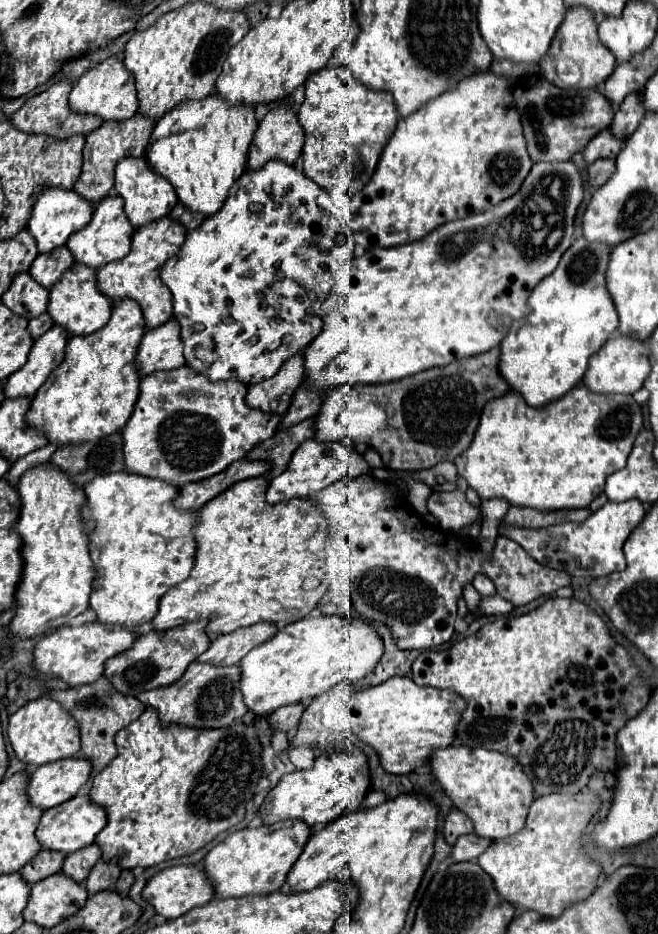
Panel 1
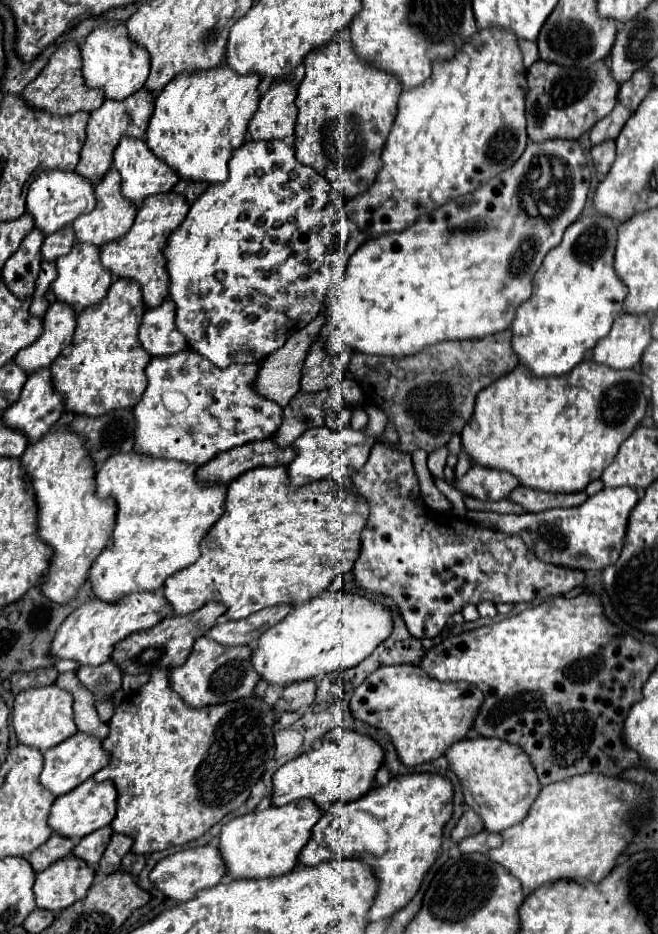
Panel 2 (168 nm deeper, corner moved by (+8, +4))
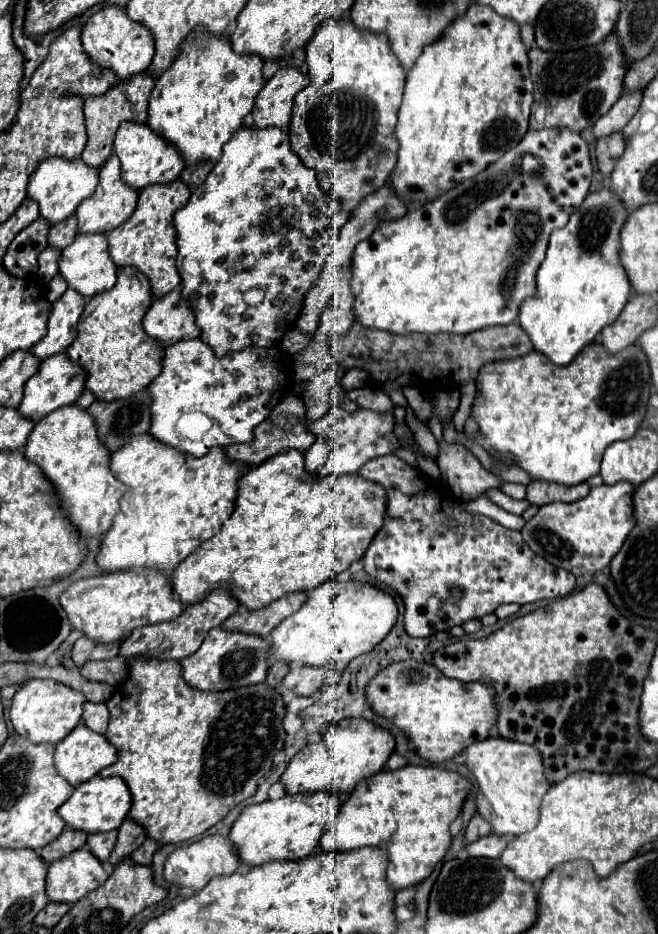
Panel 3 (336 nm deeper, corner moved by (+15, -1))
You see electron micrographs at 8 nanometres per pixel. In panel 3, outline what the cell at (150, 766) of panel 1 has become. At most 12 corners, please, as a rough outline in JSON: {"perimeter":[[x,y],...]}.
{"perimeter":[[134,660],[104,736],[128,818],[196,838],[286,738],[276,690]]}

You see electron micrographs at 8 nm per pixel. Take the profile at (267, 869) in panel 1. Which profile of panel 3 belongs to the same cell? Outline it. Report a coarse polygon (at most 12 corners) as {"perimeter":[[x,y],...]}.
{"perimeter":[[334,794],[246,806],[228,838],[240,862],[302,860],[340,810]]}

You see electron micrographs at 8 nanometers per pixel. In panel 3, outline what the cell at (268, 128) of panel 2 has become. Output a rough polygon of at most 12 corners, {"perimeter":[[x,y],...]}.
{"perimeter":[[280,68],[256,96],[250,126],[290,124],[308,76]]}

